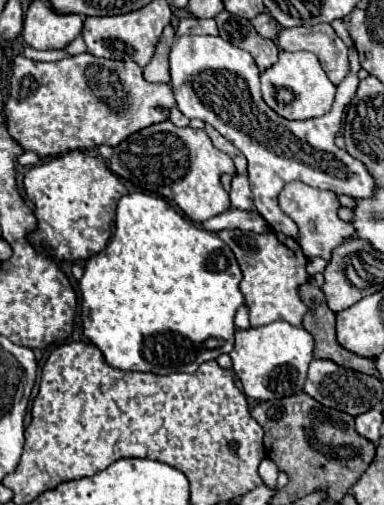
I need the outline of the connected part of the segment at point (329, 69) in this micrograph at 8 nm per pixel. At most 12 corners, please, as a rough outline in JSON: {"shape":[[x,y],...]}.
{"shape":[[330,24],[282,28],[276,44],[316,54],[332,84],[350,72]]}

